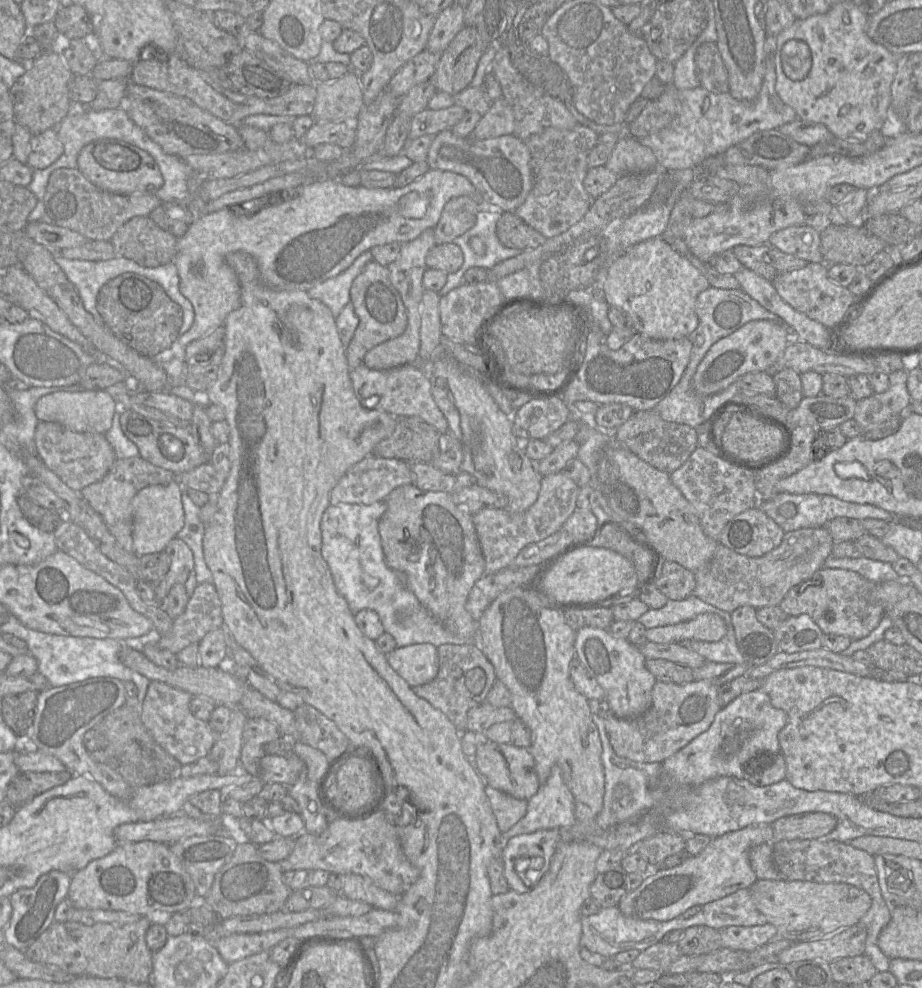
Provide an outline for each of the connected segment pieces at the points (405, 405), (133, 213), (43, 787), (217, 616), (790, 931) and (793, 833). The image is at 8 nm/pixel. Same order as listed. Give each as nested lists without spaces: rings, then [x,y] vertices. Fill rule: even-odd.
[[[362,363],[350,370],[350,378],[354,393],[364,408],[384,411],[394,417],[416,416],[433,426],[441,434],[449,431],[448,422],[431,394],[429,374],[420,369],[418,364],[375,370]]]
[[[60,168],[49,178],[44,196],[45,211],[56,226],[79,232],[88,240],[110,241],[113,235],[126,222],[134,217],[149,217],[150,213],[162,204],[155,195],[119,195],[99,189],[92,184],[78,168]]]
[[[69,770],[62,772],[19,772],[9,783],[6,801],[21,808],[36,796],[49,789],[65,784],[74,775]]]
[[[212,583],[197,584],[188,598],[184,612],[173,620],[170,631],[155,636],[157,644],[177,654],[193,643],[199,643],[210,631],[223,626],[221,602]]]
[[[759,880],[749,887],[753,902],[766,921],[774,925],[778,937],[791,942],[820,939],[857,924],[871,907],[869,894],[847,883],[817,883],[811,881]]]
[[[811,812],[784,816],[770,824],[773,841],[810,840],[826,836],[837,825],[837,819],[827,813]]]

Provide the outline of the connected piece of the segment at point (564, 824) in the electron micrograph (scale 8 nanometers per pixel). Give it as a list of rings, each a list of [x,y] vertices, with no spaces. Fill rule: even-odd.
[[[558,765],[551,768],[546,782],[527,803],[525,816],[502,833],[503,848],[511,837],[539,830],[569,829],[576,823],[574,797]]]

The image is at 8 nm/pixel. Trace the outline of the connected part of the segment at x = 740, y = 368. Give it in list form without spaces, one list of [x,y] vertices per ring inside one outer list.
[[[756,320],[721,338],[697,367],[693,377],[694,390],[701,395],[712,395],[725,390],[747,373],[768,371],[786,349],[787,334],[788,328],[783,322]]]

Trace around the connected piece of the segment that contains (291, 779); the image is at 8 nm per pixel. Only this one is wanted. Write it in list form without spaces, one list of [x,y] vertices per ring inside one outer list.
[[[264,755],[260,760],[259,777],[265,783],[293,785],[303,769],[301,759],[288,759],[277,755]]]

